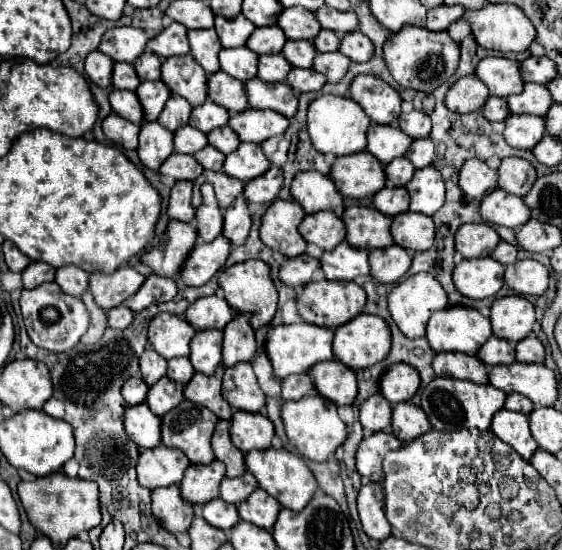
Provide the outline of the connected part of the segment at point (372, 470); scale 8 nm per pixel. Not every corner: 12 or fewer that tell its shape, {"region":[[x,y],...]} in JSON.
{"region":[[391,432],[363,438],[357,472],[371,482],[383,480],[383,454],[403,444]]}

